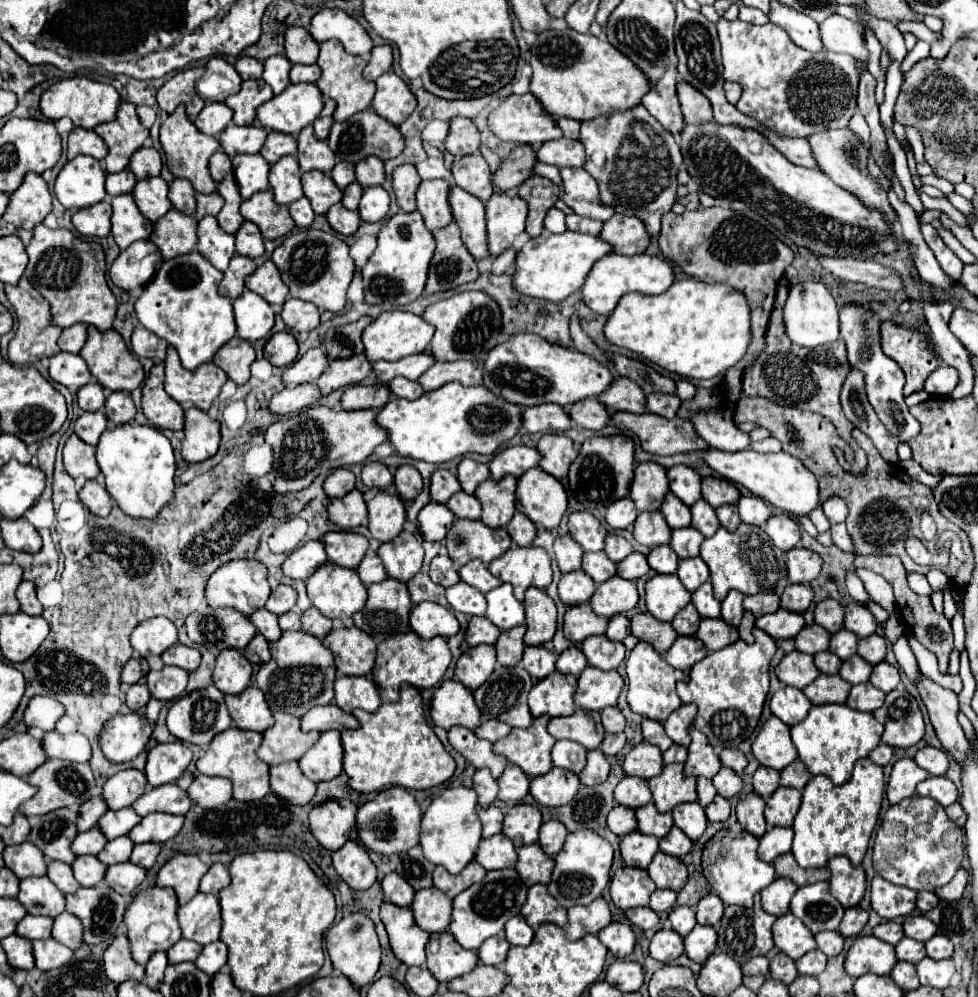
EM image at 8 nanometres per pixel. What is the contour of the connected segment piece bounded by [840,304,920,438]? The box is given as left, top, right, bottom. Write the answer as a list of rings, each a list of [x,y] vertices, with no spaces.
[[[842,306],[840,308],[840,336],[846,342],[846,350],[848,350],[848,360],[866,374],[866,392],[868,392],[868,400],[872,404],[872,408],[876,410],[878,418],[884,422],[884,426],[898,438],[914,438],[920,430],[918,420],[910,414],[906,402],[904,402],[904,374],[902,368],[888,358],[882,352],[880,346],[880,320],[874,312],[870,312],[864,306]]]

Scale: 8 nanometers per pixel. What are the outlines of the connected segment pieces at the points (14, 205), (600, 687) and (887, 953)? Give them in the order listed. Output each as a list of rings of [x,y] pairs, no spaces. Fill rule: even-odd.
[[[30,172],[26,174],[22,186],[10,196],[4,222],[16,228],[32,230],[46,218],[50,210],[52,210],[52,196],[48,184],[44,182],[42,176]]]
[[[586,666],[586,670],[582,670],[582,674],[578,676],[574,702],[578,708],[600,712],[606,706],[616,706],[622,686],[624,680],[616,670],[604,672],[594,666]]]
[[[860,936],[850,946],[844,968],[852,978],[858,978],[866,972],[882,976],[882,974],[890,974],[888,970],[892,970],[896,962],[898,962],[898,958],[894,954],[894,946],[890,946],[878,938],[872,940],[872,936]],[[876,968],[886,968],[886,970],[874,972]]]

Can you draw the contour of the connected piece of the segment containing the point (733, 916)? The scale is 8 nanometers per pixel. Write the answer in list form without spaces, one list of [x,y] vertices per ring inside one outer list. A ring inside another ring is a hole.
[[[760,894],[754,896],[754,906],[752,908],[740,908],[740,906],[726,906],[724,916],[720,920],[718,926],[718,950],[728,954],[730,958],[734,958],[734,962],[744,964],[754,956],[766,956],[772,948],[772,924],[774,924],[774,916],[766,914],[760,906]]]

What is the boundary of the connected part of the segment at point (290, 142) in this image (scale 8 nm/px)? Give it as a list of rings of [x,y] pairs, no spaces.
[[[270,132],[260,154],[264,156],[264,160],[268,164],[276,164],[282,156],[288,156],[288,154],[294,156],[296,150],[298,150],[296,136],[288,136],[288,134],[282,134],[282,132]]]

